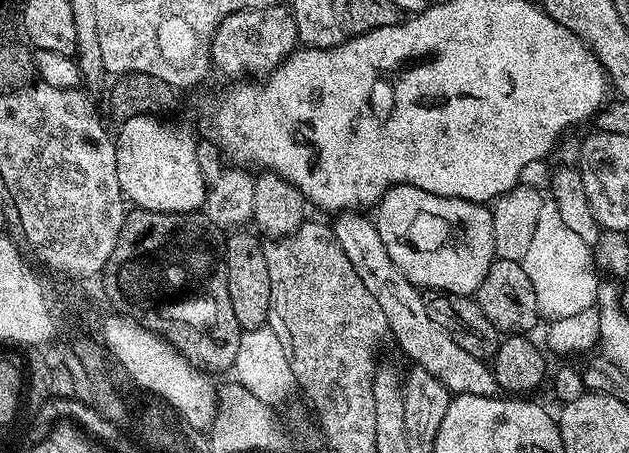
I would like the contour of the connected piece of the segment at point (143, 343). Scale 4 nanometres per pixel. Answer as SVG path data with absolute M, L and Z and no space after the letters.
M115 312L108 316L107 324L107 339L113 340L115 354L119 354L123 362L127 362L131 374L135 374L135 378L139 378L143 386L151 386L151 390L167 394L167 398L171 398L171 402L175 402L175 406L179 406L190 417L191 423L207 428L211 421L216 421L217 394L215 398L215 386L211 383L210 373L191 365L189 359L174 350L160 334L146 330L140 322Z

